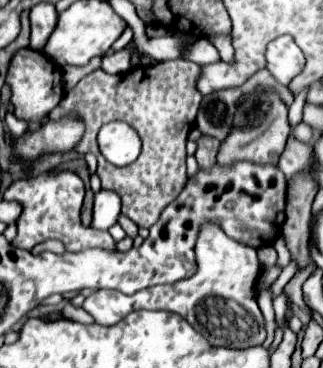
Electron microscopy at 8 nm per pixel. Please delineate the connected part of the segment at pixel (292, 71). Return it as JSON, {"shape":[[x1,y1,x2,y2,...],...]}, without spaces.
{"shape":[[288,34,278,36,268,44,266,60,268,70,282,86,286,86,304,68,304,54,300,46,294,42,294,38]]}

